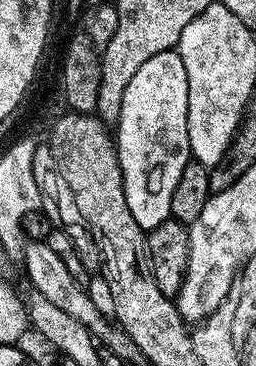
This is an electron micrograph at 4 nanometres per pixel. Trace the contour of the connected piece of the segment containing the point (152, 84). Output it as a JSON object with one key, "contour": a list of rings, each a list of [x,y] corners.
{"contour":[[[177,48],[152,55],[152,59],[148,59],[148,63],[142,64],[140,71],[132,75],[132,80],[124,89],[124,103],[120,103],[116,128],[118,162],[122,168],[128,211],[132,211],[132,219],[140,223],[142,230],[160,227],[160,223],[171,220],[172,191],[176,191],[176,183],[180,183],[184,167],[192,160],[188,143],[188,71],[184,71],[184,59],[180,59]]]}

